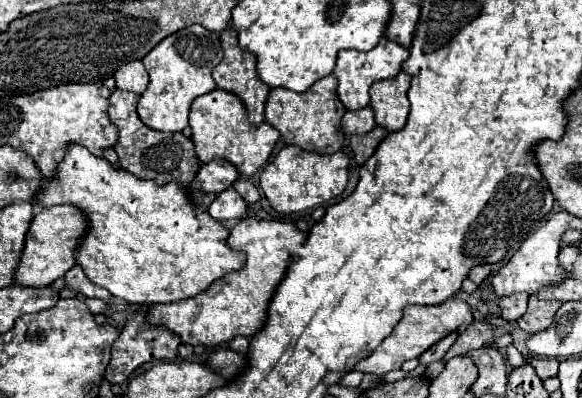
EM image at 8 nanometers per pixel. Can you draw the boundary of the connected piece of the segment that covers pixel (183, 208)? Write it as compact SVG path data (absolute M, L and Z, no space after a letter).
M81 145L69 147L65 159L59 163L57 177L45 181L43 189L45 191L37 195L39 207L71 203L85 213L89 229L81 239L81 247L77 249L77 265L83 267L85 275L95 285L109 289L111 295L127 303L159 305L189 299L199 295L203 289L207 291L209 285L223 275L245 267L243 251L235 251L227 243L229 229L219 221L211 219L207 209L195 207L195 203L191 203L189 189L179 183L167 183L161 187L153 181L141 181L129 171L115 169L107 159L91 155Z

